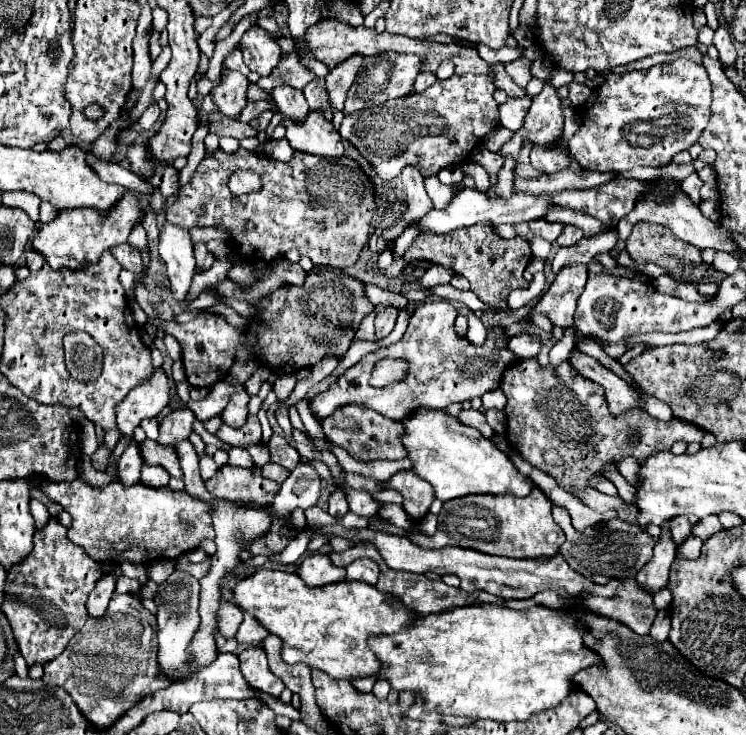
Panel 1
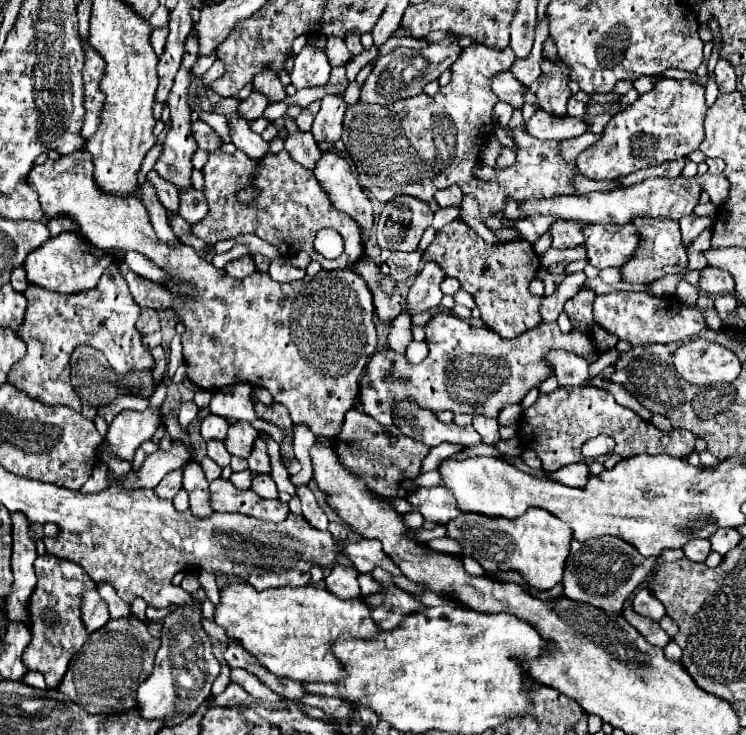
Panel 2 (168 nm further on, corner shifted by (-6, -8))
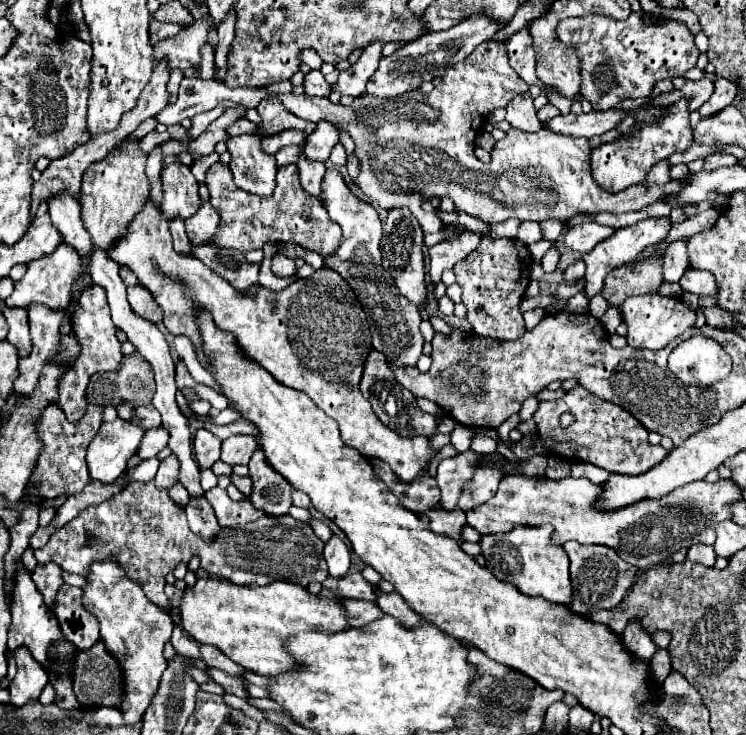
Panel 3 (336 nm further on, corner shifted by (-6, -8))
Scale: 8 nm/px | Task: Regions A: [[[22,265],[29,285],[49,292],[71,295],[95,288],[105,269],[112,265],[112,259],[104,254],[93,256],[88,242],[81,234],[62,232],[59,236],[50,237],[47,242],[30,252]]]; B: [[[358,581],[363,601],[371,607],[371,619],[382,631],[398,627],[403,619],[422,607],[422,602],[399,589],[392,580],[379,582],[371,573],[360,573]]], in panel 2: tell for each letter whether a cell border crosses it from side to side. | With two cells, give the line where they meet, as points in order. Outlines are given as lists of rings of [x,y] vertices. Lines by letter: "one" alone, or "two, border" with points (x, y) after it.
A: one
B: two, border (380, 582), (383, 592), (363, 597)

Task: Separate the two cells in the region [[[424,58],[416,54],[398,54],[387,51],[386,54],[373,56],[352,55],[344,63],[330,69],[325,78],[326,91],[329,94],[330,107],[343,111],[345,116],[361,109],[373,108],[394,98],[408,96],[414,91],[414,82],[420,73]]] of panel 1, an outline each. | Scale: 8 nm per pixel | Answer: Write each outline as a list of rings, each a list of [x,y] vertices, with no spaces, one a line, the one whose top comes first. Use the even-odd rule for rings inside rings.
[[[387,51],[386,54],[366,56],[363,67],[359,69],[357,77],[347,91],[347,99],[344,102],[343,114],[359,112],[361,109],[373,108],[394,98],[408,96],[414,91],[414,82],[420,73],[420,65],[424,58],[416,54],[398,54]]]
[[[352,55],[348,60],[344,60],[344,63],[339,63],[335,68],[330,69],[325,83],[331,109],[343,110],[347,91],[353,85],[359,69],[363,67],[365,58],[362,55]]]

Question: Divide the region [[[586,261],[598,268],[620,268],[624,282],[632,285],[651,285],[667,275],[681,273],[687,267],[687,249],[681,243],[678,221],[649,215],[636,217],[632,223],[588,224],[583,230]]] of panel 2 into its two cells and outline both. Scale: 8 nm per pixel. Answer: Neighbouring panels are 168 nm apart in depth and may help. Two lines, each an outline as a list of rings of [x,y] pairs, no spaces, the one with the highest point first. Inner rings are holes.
[[[649,215],[636,217],[632,224],[640,232],[641,241],[633,259],[620,267],[624,282],[632,285],[651,285],[667,275],[681,273],[687,267],[687,249],[681,243],[681,232],[678,221],[666,217],[652,217]]]
[[[588,224],[583,230],[586,261],[598,268],[620,268],[633,259],[641,241],[634,224]]]

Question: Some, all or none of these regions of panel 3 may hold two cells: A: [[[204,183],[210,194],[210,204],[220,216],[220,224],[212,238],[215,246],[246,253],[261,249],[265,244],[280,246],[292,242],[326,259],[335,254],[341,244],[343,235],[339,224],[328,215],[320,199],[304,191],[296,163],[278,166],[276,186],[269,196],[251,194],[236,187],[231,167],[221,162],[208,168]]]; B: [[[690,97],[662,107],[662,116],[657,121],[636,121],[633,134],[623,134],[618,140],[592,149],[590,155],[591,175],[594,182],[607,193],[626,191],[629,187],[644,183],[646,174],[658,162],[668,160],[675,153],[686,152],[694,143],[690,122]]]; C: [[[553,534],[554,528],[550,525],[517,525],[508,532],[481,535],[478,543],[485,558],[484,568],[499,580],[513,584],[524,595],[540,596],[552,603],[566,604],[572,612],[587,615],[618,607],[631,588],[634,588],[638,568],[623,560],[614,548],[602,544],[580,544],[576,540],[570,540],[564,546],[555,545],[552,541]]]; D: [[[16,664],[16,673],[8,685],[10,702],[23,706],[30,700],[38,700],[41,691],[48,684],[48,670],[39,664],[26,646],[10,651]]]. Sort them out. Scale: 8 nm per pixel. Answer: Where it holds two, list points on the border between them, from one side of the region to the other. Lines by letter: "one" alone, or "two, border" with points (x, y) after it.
A: one
B: one
C: two, border (563, 546), (569, 561), (569, 578), (571, 582), (570, 606)
D: one

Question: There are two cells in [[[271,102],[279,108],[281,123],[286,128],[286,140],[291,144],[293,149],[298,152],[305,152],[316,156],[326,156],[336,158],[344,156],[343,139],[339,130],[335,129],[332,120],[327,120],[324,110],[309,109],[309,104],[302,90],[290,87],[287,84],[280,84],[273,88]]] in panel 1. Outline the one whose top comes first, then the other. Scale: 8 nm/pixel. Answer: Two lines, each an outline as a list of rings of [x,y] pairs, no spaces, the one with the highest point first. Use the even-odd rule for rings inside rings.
[[[280,84],[273,88],[271,102],[279,108],[282,115],[294,122],[304,121],[309,113],[309,104],[302,90]]]
[[[309,110],[304,121],[294,122],[281,115],[286,128],[286,140],[293,149],[316,156],[336,158],[344,156],[343,139],[332,120],[327,120],[324,110]]]

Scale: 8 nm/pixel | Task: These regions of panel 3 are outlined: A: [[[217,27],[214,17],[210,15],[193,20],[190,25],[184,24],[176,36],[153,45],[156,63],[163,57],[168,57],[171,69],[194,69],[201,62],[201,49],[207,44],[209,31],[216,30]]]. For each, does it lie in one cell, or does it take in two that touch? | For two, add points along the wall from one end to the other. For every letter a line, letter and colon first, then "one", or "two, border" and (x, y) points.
A: one

